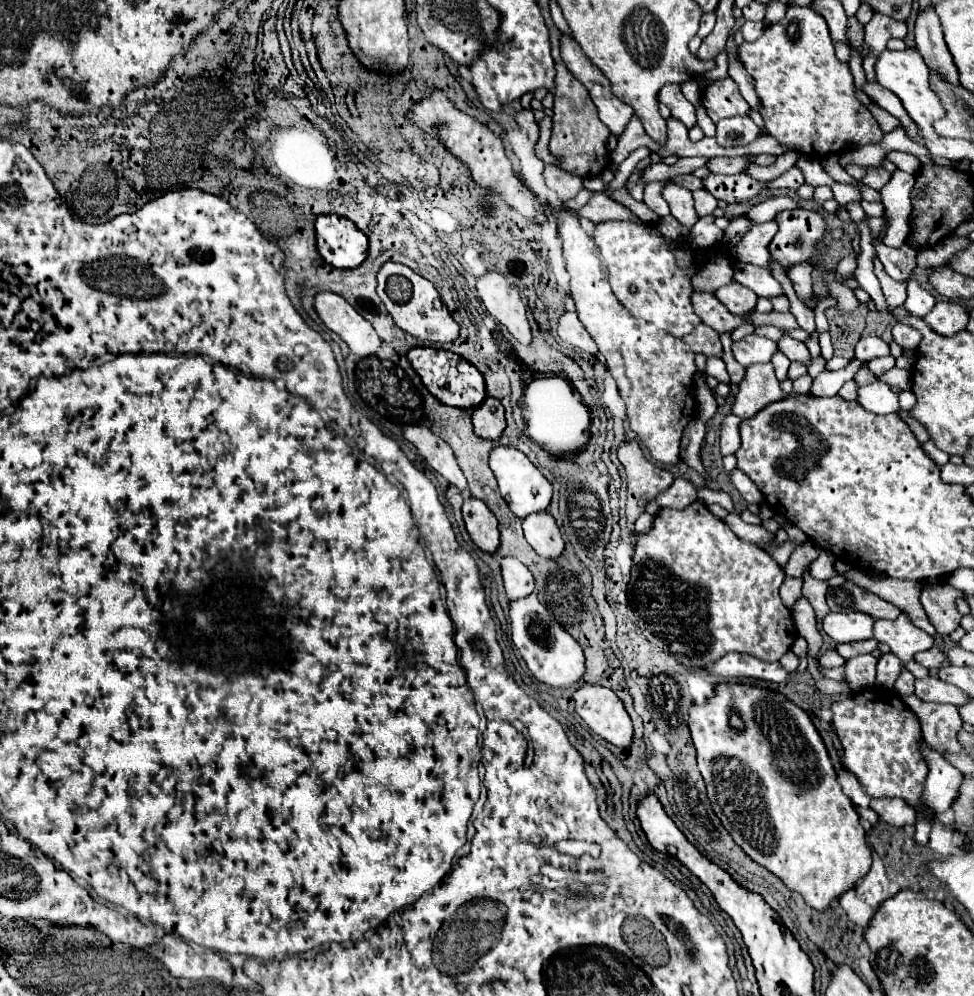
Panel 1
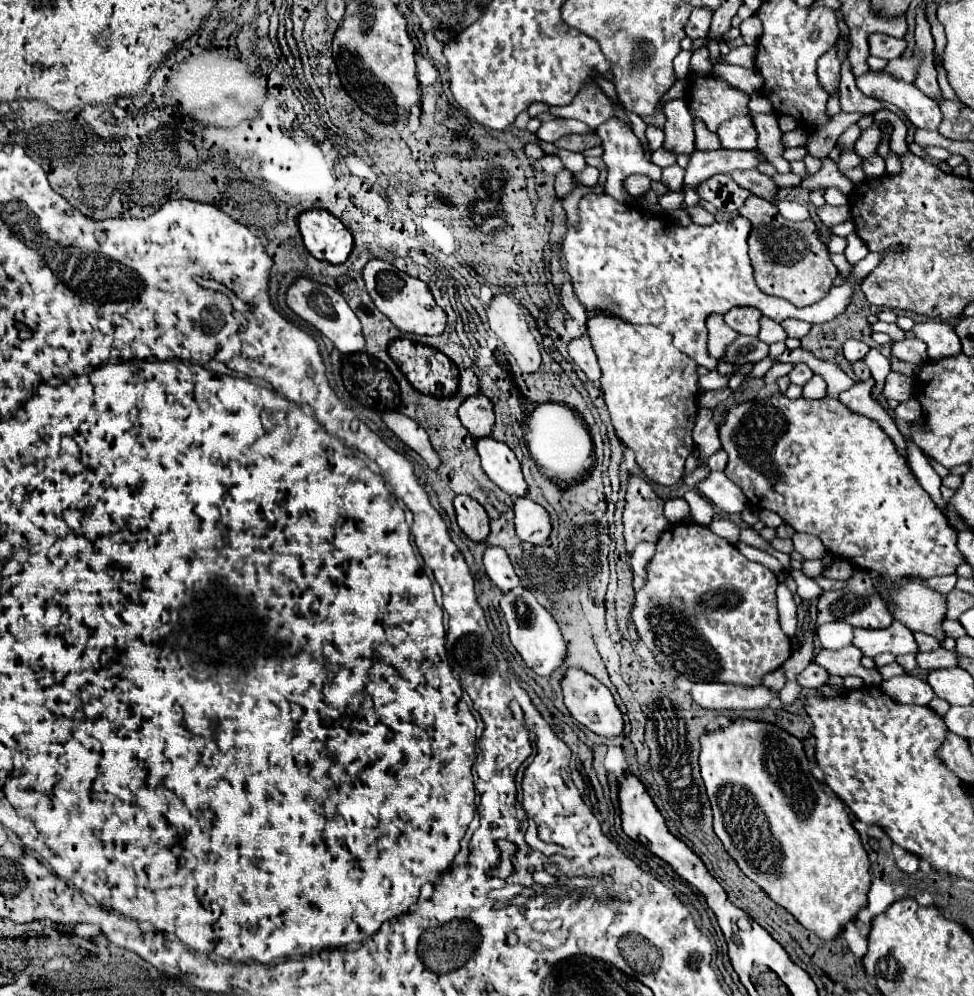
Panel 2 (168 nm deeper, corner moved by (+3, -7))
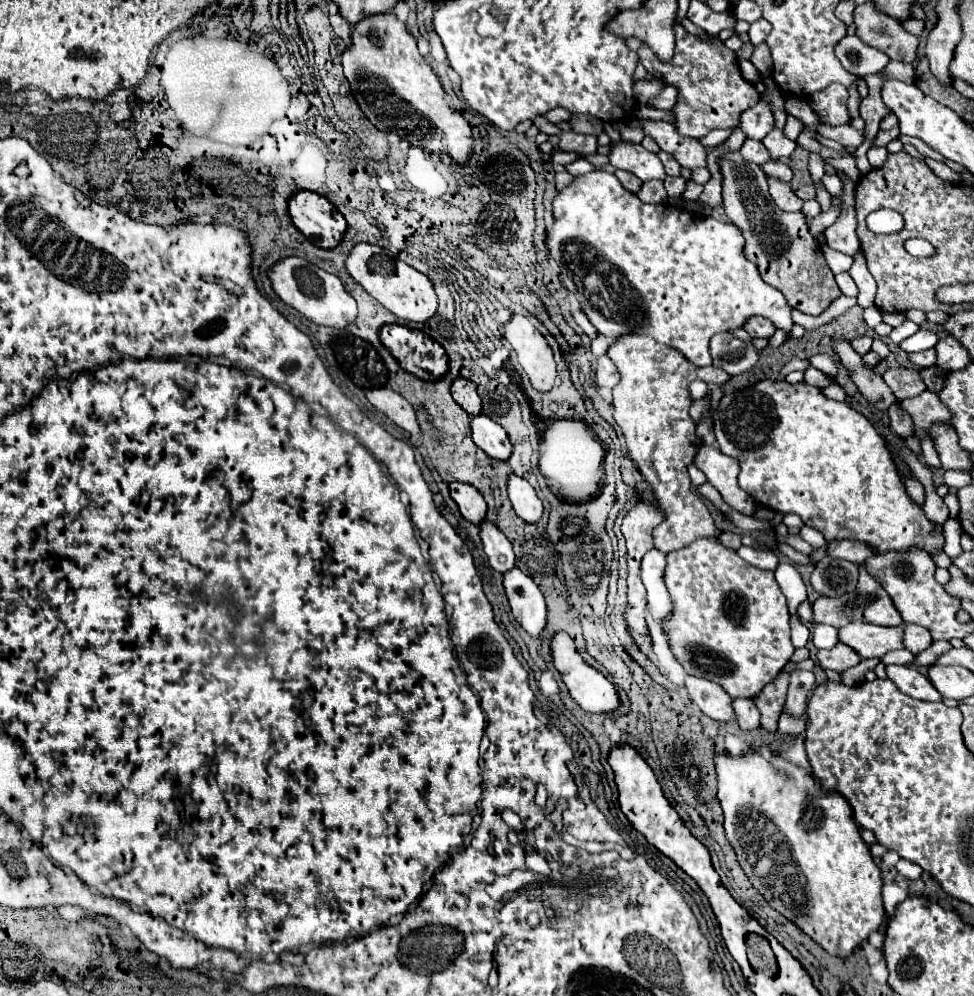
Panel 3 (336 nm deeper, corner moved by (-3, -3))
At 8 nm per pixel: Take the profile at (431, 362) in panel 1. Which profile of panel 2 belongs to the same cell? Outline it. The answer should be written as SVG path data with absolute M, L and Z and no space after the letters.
M396 339L390 345L390 357L396 361L400 371L406 375L410 385L424 393L424 395L434 395L434 397L452 397L458 393L458 383L460 383L460 371L458 367L438 349L422 343L412 343L408 339Z

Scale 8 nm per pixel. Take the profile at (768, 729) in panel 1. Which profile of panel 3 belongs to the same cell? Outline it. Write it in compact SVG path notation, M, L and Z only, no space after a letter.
M750 753L742 757L718 755L718 799L724 809L724 829L738 855L742 871L762 893L772 909L792 921L812 937L828 955L848 957L870 933L884 923L882 875L870 855L870 847L860 837L850 805L834 791L822 791L820 783L804 769L788 763L780 755L762 757Z

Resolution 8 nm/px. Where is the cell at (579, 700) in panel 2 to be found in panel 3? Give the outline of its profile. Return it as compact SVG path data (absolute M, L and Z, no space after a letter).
M558 631L552 635L550 639L550 655L552 655L552 663L554 667L560 671L562 675L562 681L566 683L572 699L582 707L586 709L588 713L610 713L614 711L620 701L618 701L618 693L614 689L614 685L600 673L596 671L594 667L590 667L588 663L584 663L584 659L578 655L576 647L574 647L574 641L564 633L564 631Z

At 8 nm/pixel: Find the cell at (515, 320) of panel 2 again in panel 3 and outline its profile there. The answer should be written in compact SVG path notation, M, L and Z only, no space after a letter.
M512 315L512 321L504 327L506 339L518 355L518 363L530 377L534 389L546 393L556 385L556 363L552 349L544 335L524 315Z

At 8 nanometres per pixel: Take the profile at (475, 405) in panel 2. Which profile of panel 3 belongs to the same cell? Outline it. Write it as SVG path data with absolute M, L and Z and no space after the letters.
M458 377L452 381L452 387L450 387L450 393L454 397L454 401L468 413L468 415L480 415L480 409L482 409L482 401L476 393L476 385L470 381L470 379L464 379L464 377Z

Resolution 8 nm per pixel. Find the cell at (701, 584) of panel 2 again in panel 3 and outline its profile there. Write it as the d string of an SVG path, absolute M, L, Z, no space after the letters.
M698 539L686 549L672 551L666 561L664 579L674 599L674 611L666 623L666 641L670 651L690 675L714 681L732 699L756 697L762 687L784 669L794 653L786 597L782 595L774 573L746 563L736 551L726 549L718 539Z

